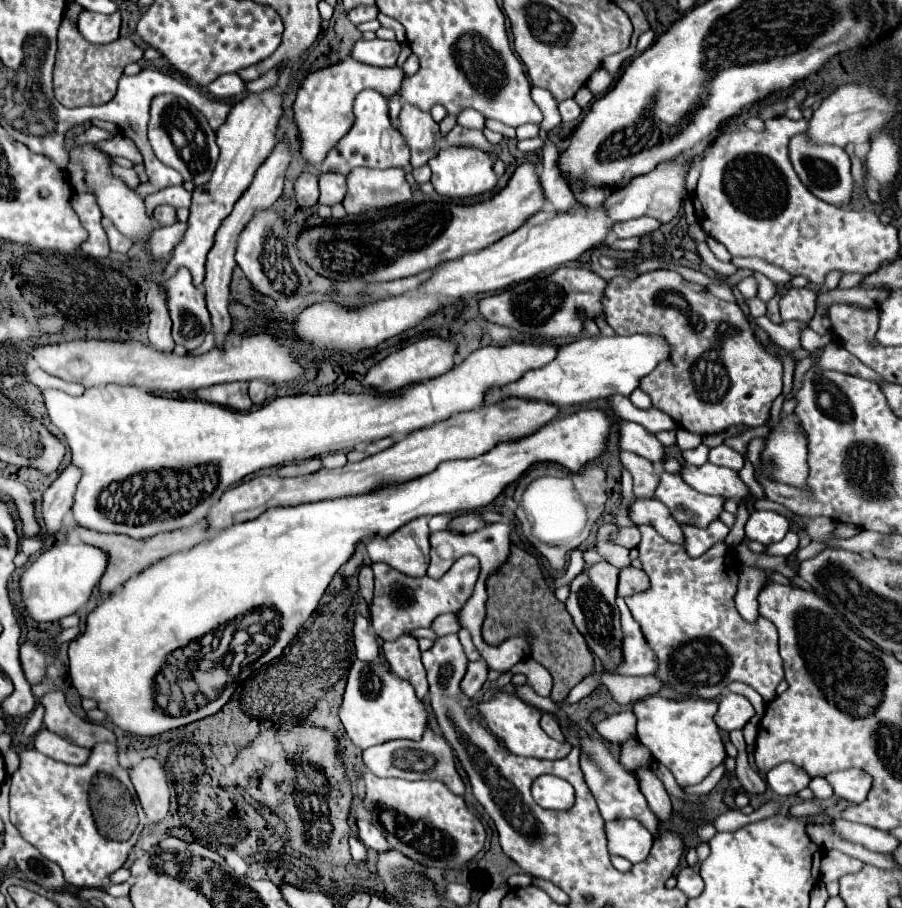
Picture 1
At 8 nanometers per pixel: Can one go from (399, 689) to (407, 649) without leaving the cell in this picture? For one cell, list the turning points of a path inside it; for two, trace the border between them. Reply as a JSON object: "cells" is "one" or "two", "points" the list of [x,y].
{"cells":"two","points":[[390,669],[396,676],[412,684],[417,697],[425,700]]}

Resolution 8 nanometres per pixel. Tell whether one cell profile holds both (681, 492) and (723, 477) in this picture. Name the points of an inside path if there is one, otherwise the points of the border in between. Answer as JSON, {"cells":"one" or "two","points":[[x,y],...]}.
{"cells":"two","points":[[679,474],[684,479],[684,482],[686,482],[688,486],[694,488],[696,492],[700,492],[700,494],[725,496],[727,497],[727,499]]}

